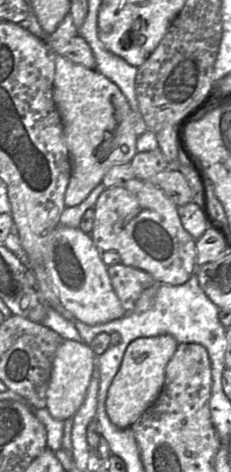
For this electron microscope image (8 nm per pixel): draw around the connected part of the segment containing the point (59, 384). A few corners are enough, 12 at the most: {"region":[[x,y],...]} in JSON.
{"region":[[66,339],[59,346],[46,393],[52,417],[76,414],[96,355]]}

